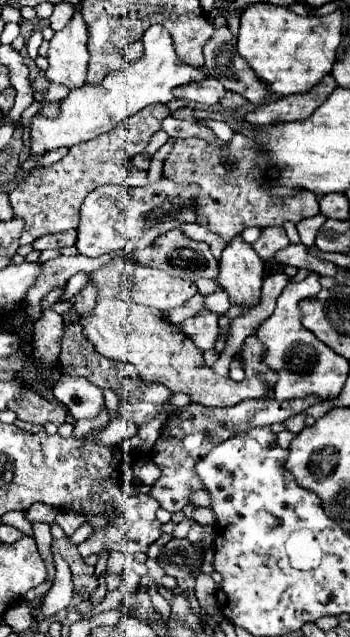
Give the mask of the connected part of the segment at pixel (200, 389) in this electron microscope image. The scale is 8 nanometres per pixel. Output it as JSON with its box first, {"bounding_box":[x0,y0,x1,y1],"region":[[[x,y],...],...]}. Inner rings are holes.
{"bounding_box":[83,258,271,406],"region":[[[117,258],[89,274],[89,280],[99,290],[93,314],[83,318],[83,330],[87,340],[95,346],[95,352],[109,360],[129,364],[145,382],[157,382],[173,392],[185,392],[193,402],[203,406],[235,406],[241,400],[265,398],[271,394],[271,390],[257,376],[251,380],[235,382],[231,378],[215,374],[209,366],[205,366],[203,352],[199,352],[195,344],[191,344],[191,340],[179,336],[179,332],[175,332],[175,326],[165,322],[157,310],[121,302],[117,298],[119,276],[121,274],[117,272]]]}

